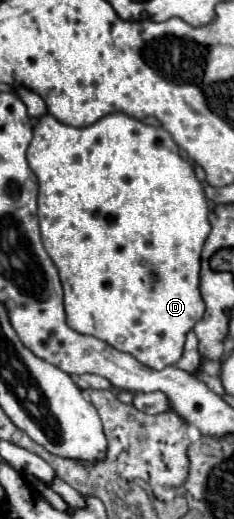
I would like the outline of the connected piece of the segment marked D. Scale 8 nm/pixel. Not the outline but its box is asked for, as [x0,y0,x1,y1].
[27,113,211,369]

